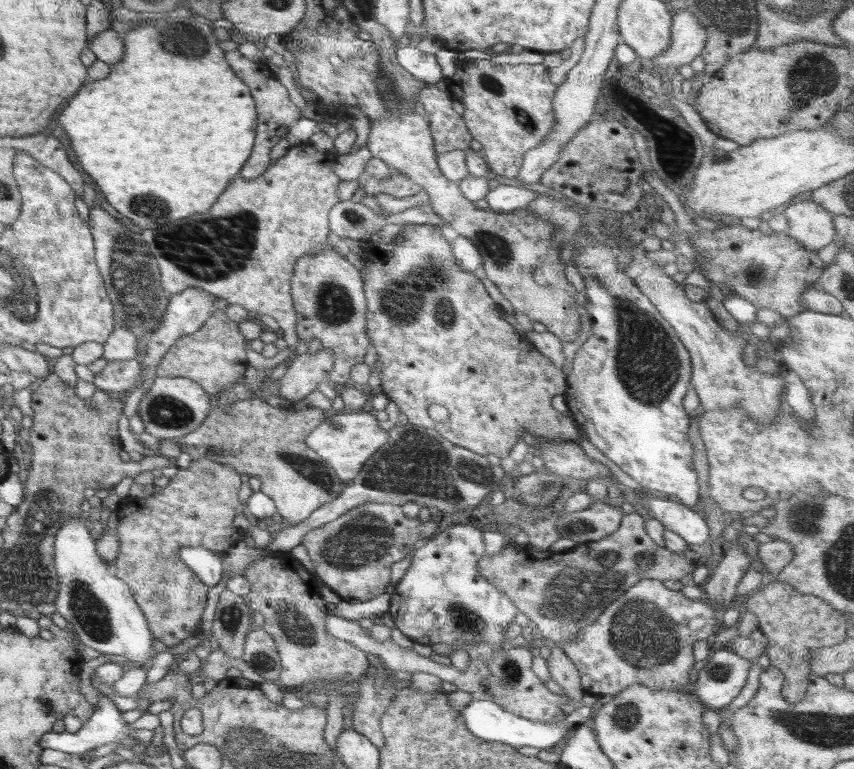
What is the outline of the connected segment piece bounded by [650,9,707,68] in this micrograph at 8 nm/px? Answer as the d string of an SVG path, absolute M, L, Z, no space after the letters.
M690 9L674 10L670 44L660 56L650 60L656 68L680 68L700 55L707 41L706 29Z

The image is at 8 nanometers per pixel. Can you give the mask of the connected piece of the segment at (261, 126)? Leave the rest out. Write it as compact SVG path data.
M238 49L226 51L225 58L226 63L232 67L238 78L250 89L258 112L256 144L254 144L254 150L252 150L248 162L244 164L244 168L238 173L238 176L242 176L243 179L252 180L258 178L271 165L273 160L270 159L270 150L276 146L280 138L285 136L289 128L301 117L300 109L290 101L288 90L274 76L265 61L256 63L248 60L248 58L241 55Z

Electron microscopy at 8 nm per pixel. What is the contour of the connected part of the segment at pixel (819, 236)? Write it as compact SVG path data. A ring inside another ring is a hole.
M812 200L801 201L782 208L788 227L786 233L801 242L811 252L818 252L833 242L837 232L832 214Z

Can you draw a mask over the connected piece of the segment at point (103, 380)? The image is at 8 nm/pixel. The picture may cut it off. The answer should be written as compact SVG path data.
M136 358L130 360L107 361L107 365L90 379L97 390L119 391L132 390L140 384L141 369Z

